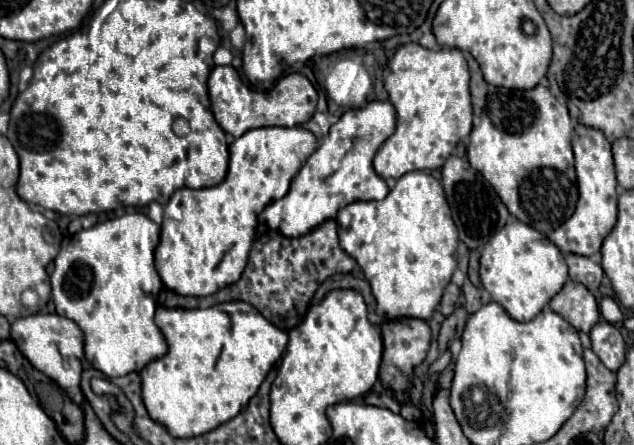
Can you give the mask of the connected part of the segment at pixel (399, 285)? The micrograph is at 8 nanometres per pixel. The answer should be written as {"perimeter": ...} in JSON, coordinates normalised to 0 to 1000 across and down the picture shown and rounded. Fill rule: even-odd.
{"perimeter":[[[647,384],[625,407],[612,443],[593,456],[593,474],[596,479],[587,483],[587,452],[562,452],[536,470],[536,479],[530,483],[536,555],[571,600],[593,676],[593,697],[599,708],[607,717],[656,712],[675,721],[688,685],[694,681],[700,645],[710,636],[713,613],[722,596],[719,587],[722,524],[707,456],[700,447],[697,416],[669,384]]]}

